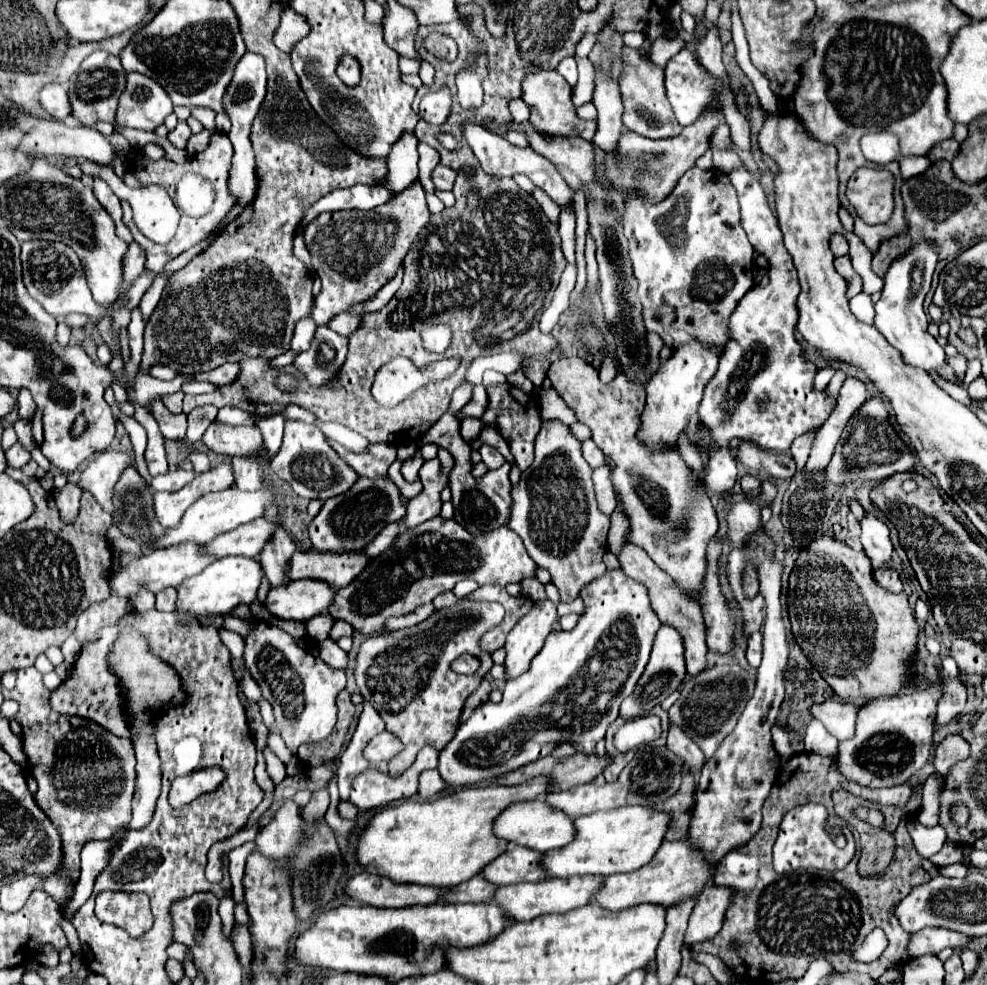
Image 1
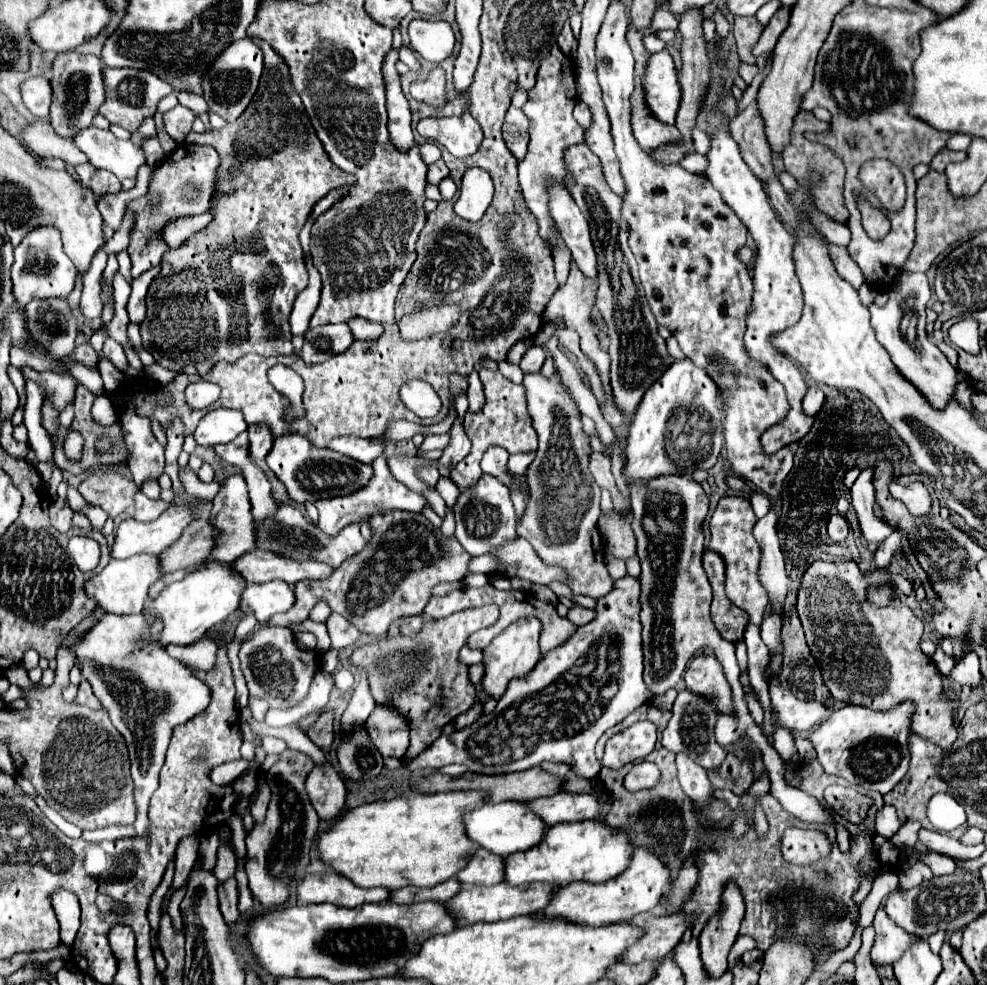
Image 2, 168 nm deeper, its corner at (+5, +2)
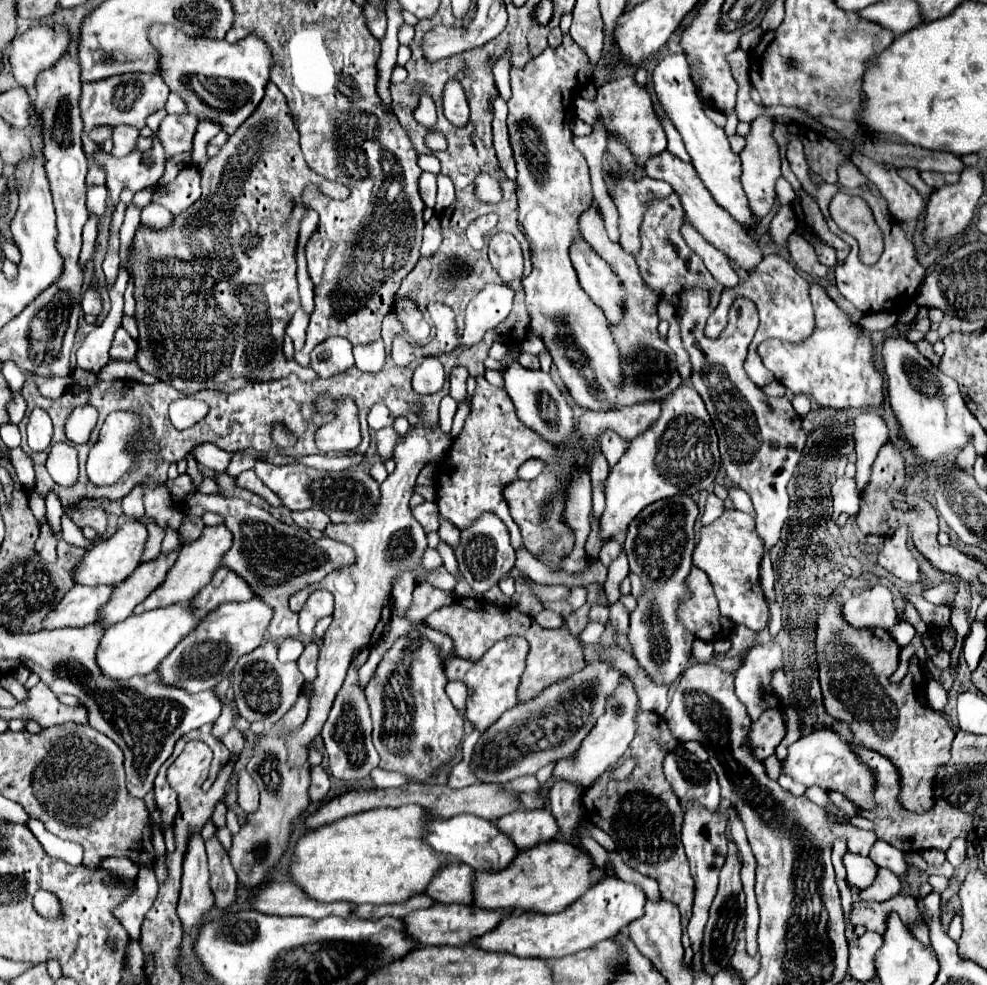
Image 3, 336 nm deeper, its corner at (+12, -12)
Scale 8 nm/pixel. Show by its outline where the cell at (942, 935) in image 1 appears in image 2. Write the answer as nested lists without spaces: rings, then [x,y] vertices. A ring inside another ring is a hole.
[[[878,908],[876,918],[874,918],[874,930],[876,930],[876,940],[870,950],[870,958],[874,964],[892,964],[896,962],[904,950],[914,944],[914,936],[898,928],[884,912],[884,908]]]

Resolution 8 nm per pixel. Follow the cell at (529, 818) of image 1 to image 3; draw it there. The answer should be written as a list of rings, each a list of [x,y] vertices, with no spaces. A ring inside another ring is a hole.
[[[461,814],[461,816],[455,816],[455,818],[431,822],[429,828],[427,828],[427,842],[437,852],[449,854],[449,856],[469,864],[477,872],[497,872],[497,870],[503,870],[519,854],[519,850],[513,844],[513,840],[507,834],[503,834],[497,828],[495,822],[483,820],[483,818],[471,816],[471,814]]]

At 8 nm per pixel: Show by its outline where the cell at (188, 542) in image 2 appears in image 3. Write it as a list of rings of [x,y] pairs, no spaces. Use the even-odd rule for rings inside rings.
[[[179,550],[171,552],[161,552],[157,558],[143,562],[125,582],[115,586],[111,602],[103,608],[103,626],[111,626],[115,622],[125,620],[127,616],[133,614],[133,608],[141,604],[157,586],[165,582],[165,576],[169,568],[175,564]]]

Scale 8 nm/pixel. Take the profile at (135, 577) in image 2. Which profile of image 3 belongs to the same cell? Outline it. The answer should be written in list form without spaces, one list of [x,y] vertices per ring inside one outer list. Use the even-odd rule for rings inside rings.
[[[73,586],[57,604],[53,614],[43,620],[45,628],[89,626],[101,622],[103,606],[109,602],[113,586]]]

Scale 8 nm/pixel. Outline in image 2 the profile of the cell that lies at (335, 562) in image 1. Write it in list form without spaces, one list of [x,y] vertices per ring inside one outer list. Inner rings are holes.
[[[256,548],[256,552],[248,552],[246,556],[240,556],[234,564],[230,564],[234,572],[240,572],[240,576],[246,582],[272,582],[282,580],[286,584],[296,584],[300,580],[324,580],[332,574],[332,568],[316,562],[316,560],[304,560],[294,562],[284,556],[276,556],[272,552]]]

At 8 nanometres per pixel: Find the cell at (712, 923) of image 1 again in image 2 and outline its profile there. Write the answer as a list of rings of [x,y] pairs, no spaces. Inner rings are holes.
[[[640,914],[630,920],[632,926],[642,930],[642,936],[622,954],[620,962],[638,964],[642,960],[660,960],[664,958],[682,938],[686,924],[692,924],[692,918],[686,914],[680,916],[652,916]]]

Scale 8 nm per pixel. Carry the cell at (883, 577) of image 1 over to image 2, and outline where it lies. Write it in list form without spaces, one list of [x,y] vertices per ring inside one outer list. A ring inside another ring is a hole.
[[[894,530],[894,532],[878,546],[878,550],[876,550],[876,566],[878,566],[878,568],[886,568],[886,566],[890,564],[892,556],[896,554],[905,557],[903,548],[902,536],[900,536],[900,532]]]

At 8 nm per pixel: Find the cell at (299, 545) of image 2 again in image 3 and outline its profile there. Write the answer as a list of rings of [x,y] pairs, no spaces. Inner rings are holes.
[[[195,492],[185,502],[185,512],[193,516],[203,516],[205,512],[215,512],[225,518],[227,528],[233,532],[233,546],[225,554],[223,564],[235,570],[241,578],[247,580],[251,590],[255,590],[257,598],[267,602],[273,608],[273,620],[269,626],[269,636],[273,640],[277,638],[297,638],[299,626],[297,626],[297,614],[289,610],[289,598],[313,584],[321,582],[327,574],[333,570],[339,570],[341,566],[351,566],[355,562],[355,550],[343,542],[331,540],[323,536],[321,540],[313,540],[307,530],[299,526],[289,526],[277,518],[273,518],[263,508],[251,506],[243,502],[241,498],[227,498],[221,494],[201,494]]]

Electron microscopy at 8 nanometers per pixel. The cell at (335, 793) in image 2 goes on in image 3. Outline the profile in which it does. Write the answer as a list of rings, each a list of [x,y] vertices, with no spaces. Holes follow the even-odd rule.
[[[321,766],[311,768],[311,786],[309,786],[309,798],[313,804],[321,806],[325,796],[329,792],[329,776]]]

